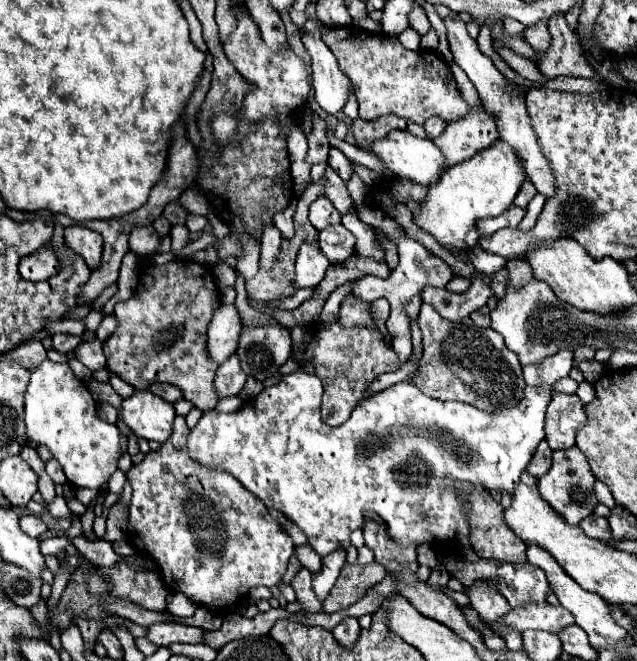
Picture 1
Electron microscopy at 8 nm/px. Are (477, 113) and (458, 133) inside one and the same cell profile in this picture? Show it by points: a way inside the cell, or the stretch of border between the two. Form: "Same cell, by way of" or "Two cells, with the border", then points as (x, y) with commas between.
Same cell, by way of (468, 123)

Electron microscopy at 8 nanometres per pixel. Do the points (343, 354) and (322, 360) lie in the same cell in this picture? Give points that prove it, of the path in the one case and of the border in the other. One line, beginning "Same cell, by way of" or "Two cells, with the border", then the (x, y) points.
Same cell, by way of (333, 358)

